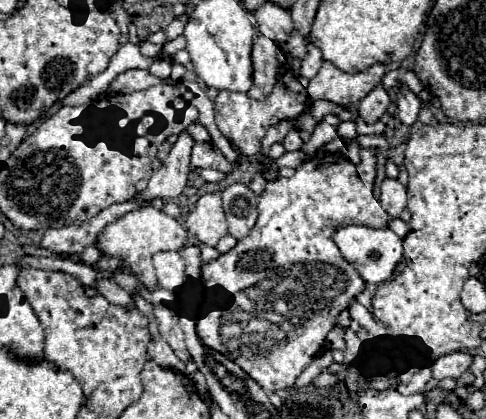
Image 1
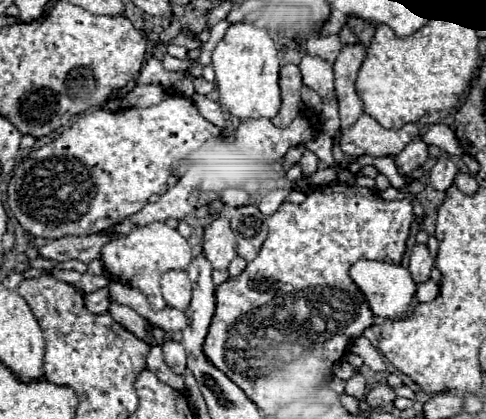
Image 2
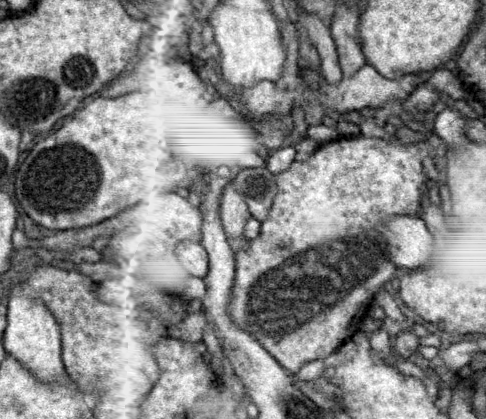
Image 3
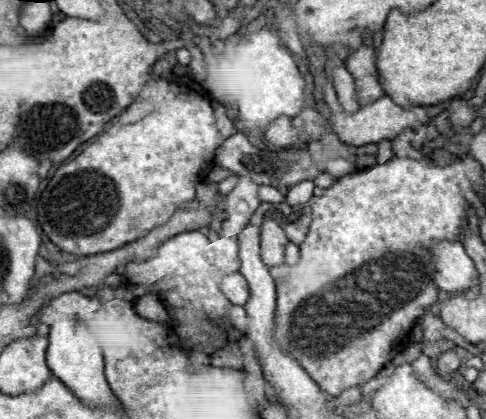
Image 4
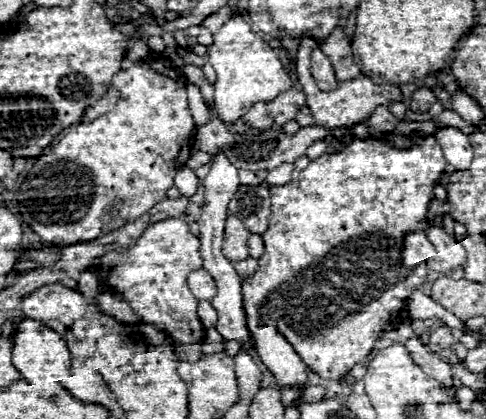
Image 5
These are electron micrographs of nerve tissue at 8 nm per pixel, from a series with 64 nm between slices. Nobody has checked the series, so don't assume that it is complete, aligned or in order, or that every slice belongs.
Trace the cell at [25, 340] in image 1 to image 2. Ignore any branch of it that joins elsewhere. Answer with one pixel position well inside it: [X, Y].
[16, 340]

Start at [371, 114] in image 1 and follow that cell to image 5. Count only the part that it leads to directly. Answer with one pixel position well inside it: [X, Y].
[424, 99]

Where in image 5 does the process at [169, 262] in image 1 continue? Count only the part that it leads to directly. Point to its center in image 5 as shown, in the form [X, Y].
[202, 283]

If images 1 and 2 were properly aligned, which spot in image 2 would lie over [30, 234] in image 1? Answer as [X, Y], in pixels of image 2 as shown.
[40, 240]

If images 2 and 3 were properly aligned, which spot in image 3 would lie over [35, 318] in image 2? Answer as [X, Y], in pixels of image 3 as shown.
[51, 310]

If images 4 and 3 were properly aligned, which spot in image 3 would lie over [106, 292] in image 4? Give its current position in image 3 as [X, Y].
[83, 267]

